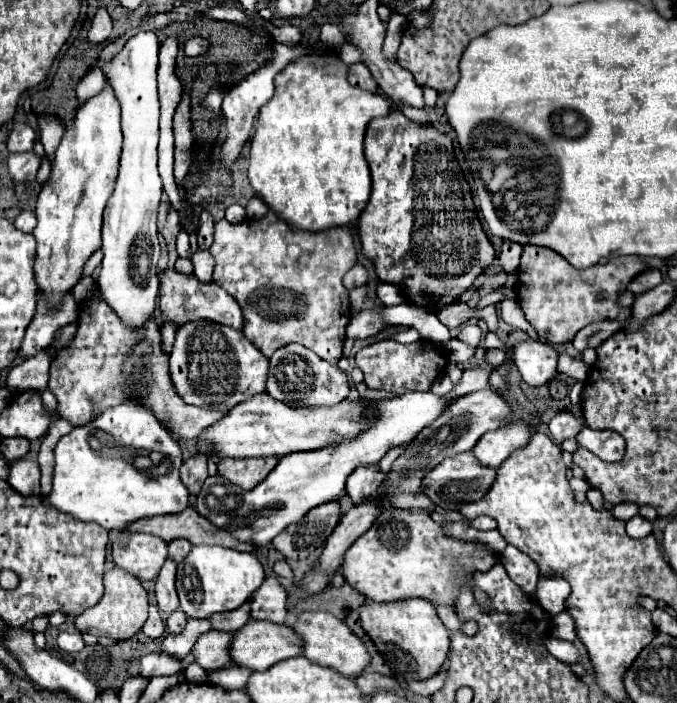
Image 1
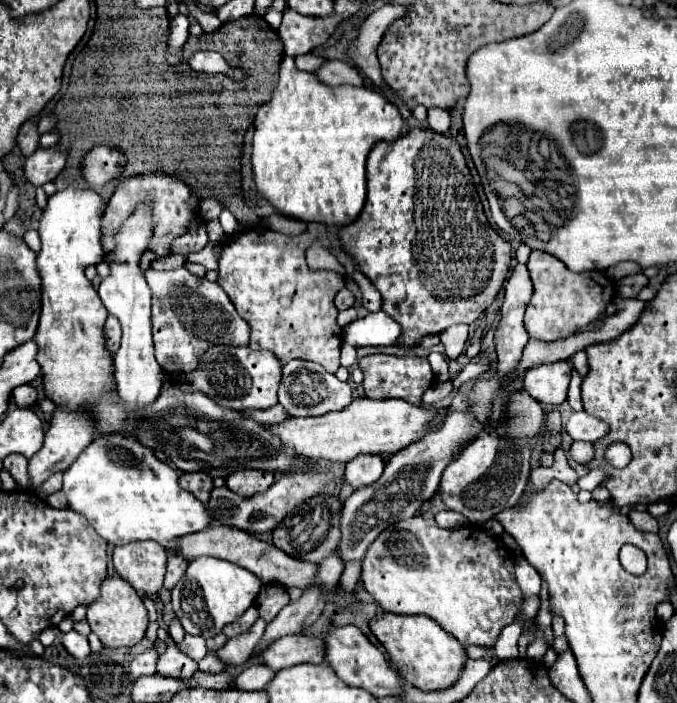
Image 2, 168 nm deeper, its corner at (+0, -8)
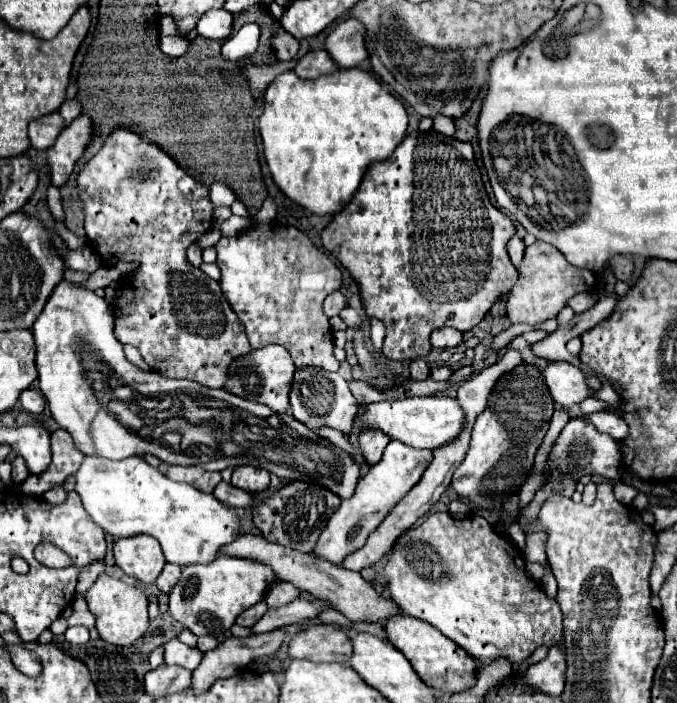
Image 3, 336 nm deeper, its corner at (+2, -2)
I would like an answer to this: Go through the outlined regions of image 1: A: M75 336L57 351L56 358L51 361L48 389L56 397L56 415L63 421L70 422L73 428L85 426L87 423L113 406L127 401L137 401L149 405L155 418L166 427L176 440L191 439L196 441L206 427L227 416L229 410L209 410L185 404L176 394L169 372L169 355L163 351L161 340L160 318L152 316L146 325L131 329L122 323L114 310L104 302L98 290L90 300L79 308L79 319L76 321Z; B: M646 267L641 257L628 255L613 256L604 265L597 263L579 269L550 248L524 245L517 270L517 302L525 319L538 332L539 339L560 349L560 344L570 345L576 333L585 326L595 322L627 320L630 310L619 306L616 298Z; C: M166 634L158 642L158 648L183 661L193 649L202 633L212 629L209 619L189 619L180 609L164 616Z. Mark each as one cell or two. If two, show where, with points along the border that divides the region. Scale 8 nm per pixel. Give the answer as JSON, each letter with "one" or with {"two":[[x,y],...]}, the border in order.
{"A":"one","B":"one","C":{"two":[[189,619],[181,632],[167,632]]}}

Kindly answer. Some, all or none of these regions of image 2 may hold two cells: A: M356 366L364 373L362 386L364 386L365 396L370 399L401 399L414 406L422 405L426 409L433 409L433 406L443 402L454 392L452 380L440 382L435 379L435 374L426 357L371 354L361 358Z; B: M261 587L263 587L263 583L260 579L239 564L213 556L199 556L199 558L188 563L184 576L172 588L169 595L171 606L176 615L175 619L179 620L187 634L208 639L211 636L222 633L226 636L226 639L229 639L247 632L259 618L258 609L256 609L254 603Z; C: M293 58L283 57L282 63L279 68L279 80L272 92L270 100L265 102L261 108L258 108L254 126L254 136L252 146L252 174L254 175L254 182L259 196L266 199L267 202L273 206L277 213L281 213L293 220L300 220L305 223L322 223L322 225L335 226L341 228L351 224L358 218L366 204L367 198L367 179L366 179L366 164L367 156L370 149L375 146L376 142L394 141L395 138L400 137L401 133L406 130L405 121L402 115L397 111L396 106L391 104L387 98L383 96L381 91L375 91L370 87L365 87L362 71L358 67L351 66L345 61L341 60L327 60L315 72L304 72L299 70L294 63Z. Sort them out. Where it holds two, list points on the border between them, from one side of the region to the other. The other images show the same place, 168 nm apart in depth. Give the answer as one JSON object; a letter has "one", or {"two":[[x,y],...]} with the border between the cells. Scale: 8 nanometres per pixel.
{"A":{"two":[[436,380],[422,395],[422,404]]},"B":{"two":[[254,604],[236,619],[226,623],[221,629],[222,632]]},"C":{"two":[[315,72],[322,81],[332,86],[342,84],[363,85]]}}

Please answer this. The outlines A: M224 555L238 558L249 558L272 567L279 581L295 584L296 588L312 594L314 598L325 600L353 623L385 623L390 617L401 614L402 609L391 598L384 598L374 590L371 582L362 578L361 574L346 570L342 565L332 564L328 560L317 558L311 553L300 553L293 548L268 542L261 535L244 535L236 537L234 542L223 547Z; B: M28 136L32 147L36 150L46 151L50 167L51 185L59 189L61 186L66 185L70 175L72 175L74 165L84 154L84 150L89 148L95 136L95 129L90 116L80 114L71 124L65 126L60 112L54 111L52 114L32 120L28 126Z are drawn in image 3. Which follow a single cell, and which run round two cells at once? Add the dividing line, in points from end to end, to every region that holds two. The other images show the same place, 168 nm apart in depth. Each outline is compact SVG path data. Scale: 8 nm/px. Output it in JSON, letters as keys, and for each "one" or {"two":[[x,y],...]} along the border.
{"A":"one","B":{"two":[[65,126],[55,138],[52,146],[44,150]]}}

